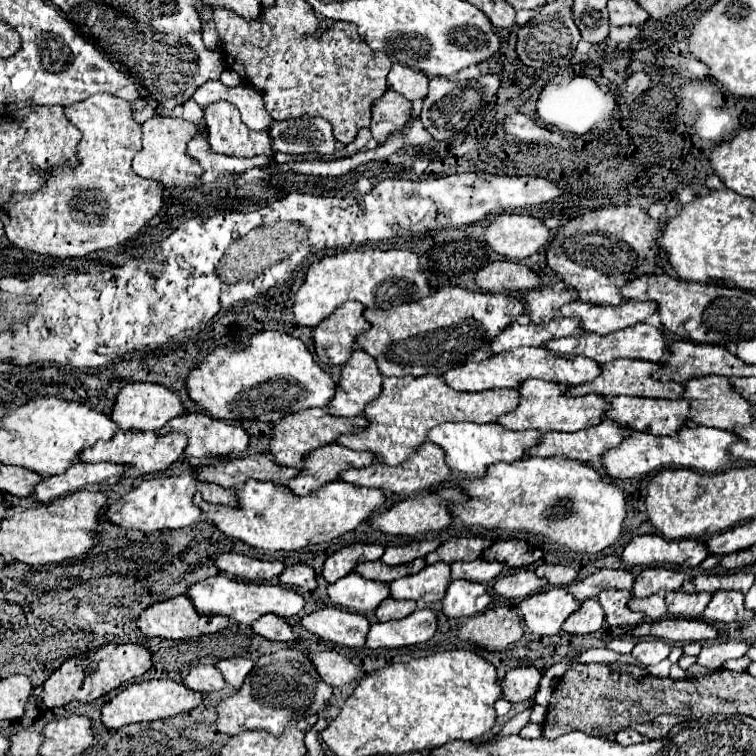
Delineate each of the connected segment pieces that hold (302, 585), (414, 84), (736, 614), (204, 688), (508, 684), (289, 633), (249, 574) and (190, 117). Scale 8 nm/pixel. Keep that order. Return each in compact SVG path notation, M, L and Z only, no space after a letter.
M303 563L293 565L293 567L287 567L279 575L279 583L281 585L289 585L289 587L297 587L297 589L303 589L303 591L313 591L317 587L313 567L303 565Z
M395 63L388 74L387 84L389 89L393 89L397 93L403 93L405 99L409 99L413 103L419 103L419 101L425 99L429 79L419 71L413 71L411 67Z
M737 591L715 593L713 599L709 601L709 605L705 607L703 615L707 621L723 621L723 623L739 621L745 615L743 595Z
M197 665L183 679L183 685L193 689L193 691L199 691L199 693L209 693L209 691L223 689L225 681L215 665Z
M535 667L509 669L501 681L503 697L511 703L523 703L537 693L539 681L541 681L541 673Z
M263 615L261 619L257 619L253 623L253 631L271 641L293 641L297 637L297 633L289 625L289 621L285 617L277 617L277 615Z
M239 553L219 555L217 567L223 573L229 573L239 579L249 579L249 581L271 581L285 569L281 561L259 561L259 559L239 555Z
M189 99L183 103L183 119L191 123L203 123L203 109L193 99Z

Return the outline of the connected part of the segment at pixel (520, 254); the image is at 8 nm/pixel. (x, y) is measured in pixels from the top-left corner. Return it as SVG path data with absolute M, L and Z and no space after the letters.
M499 215L483 233L485 243L507 259L525 259L543 249L551 231L541 219L529 215Z

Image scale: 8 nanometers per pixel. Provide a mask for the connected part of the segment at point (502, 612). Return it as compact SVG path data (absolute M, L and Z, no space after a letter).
M495 607L467 617L457 635L459 639L483 645L485 649L501 651L523 637L523 623L513 609Z

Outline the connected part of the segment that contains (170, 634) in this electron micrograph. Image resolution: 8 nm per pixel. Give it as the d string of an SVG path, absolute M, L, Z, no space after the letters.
M179 595L145 609L137 625L147 637L185 639L221 631L229 625L229 619L221 615L197 613L193 601L189 601L185 595Z

